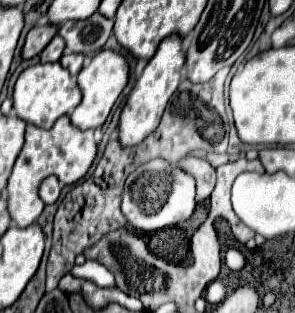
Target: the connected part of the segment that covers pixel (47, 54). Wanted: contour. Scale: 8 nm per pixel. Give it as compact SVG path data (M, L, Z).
M56 34L56 36L50 40L50 44L42 50L40 62L58 62L60 56L62 56L62 52L64 52L64 40Z

